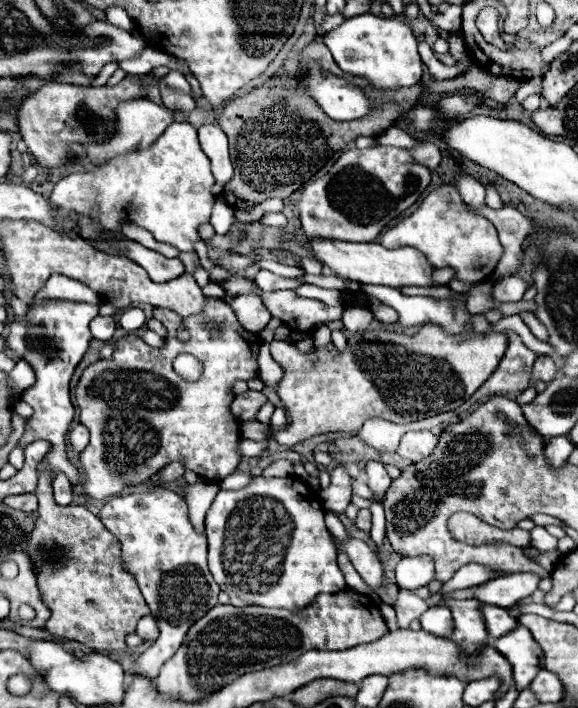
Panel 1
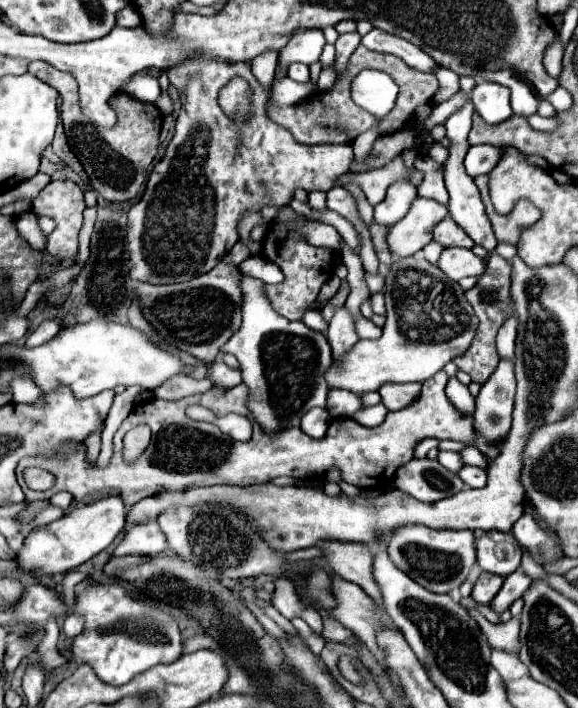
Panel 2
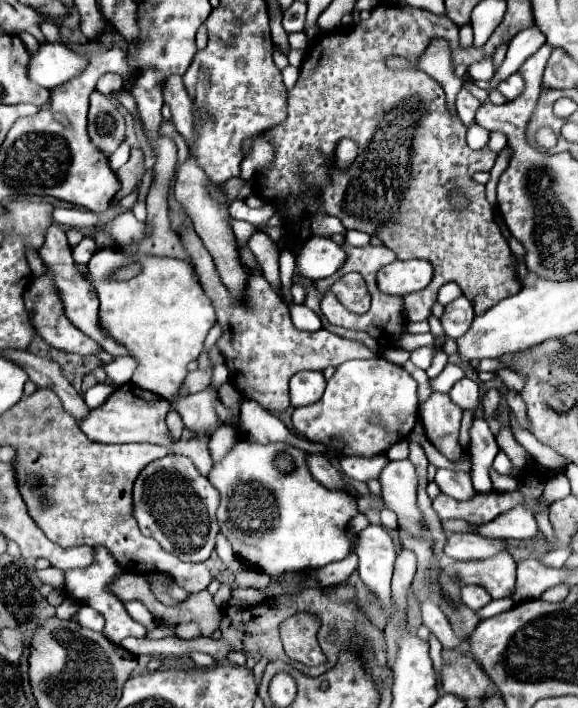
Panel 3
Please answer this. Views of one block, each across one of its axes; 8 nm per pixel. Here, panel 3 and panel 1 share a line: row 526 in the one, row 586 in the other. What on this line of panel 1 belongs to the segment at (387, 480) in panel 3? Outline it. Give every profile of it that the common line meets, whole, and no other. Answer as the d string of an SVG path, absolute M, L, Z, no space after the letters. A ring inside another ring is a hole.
M430 556L402 558L396 564L396 584L400 588L416 590L428 586L434 580L434 562Z

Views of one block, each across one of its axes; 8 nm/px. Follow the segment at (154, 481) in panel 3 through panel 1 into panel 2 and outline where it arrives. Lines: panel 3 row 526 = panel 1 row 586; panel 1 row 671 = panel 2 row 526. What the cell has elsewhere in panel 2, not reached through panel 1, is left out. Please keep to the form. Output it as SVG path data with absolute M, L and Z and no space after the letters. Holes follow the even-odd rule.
M148 520L144 524L134 524L122 538L122 542L114 548L112 556L126 556L126 554L140 554L140 556L154 556L164 552L168 546L164 532L160 530L156 520Z

